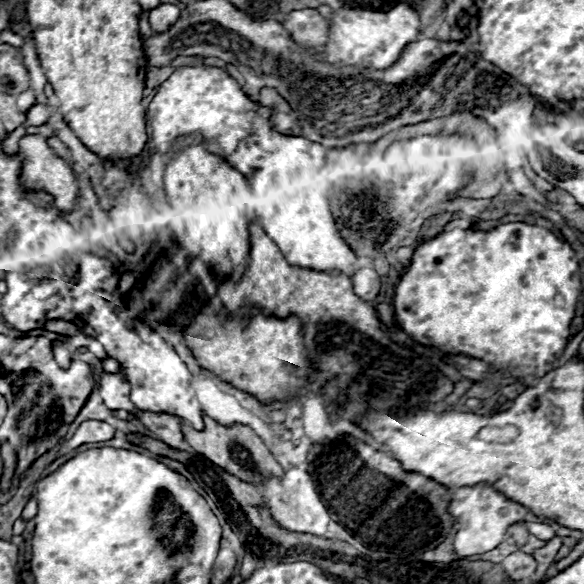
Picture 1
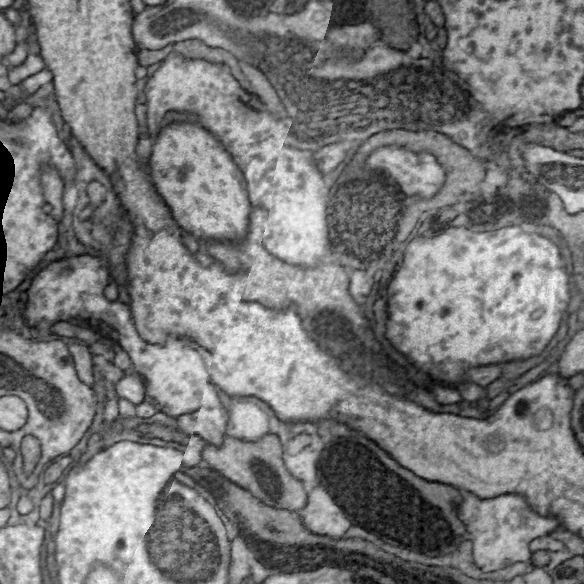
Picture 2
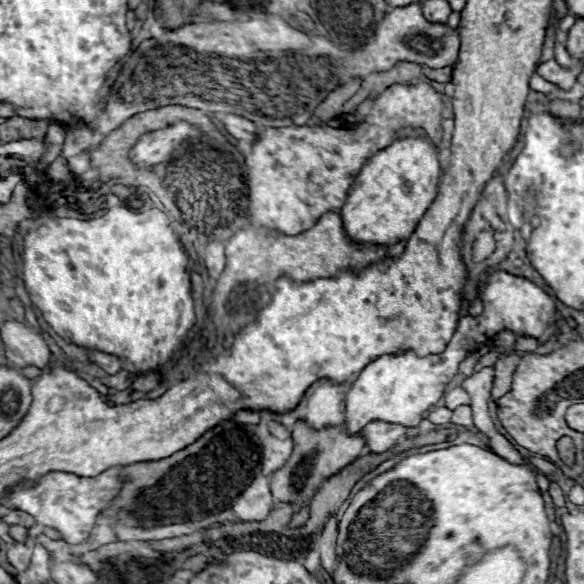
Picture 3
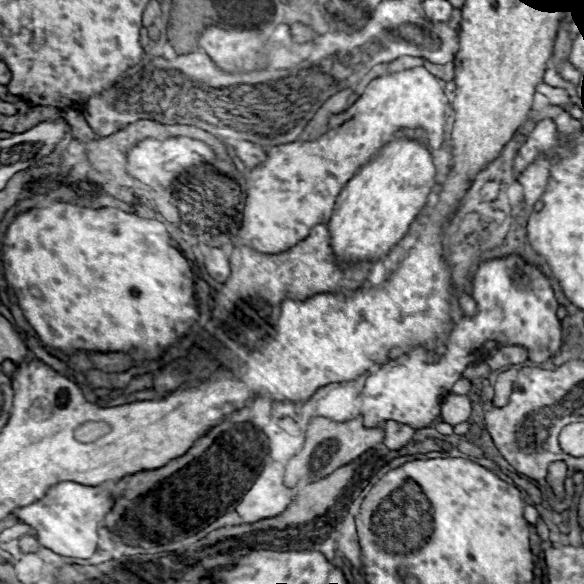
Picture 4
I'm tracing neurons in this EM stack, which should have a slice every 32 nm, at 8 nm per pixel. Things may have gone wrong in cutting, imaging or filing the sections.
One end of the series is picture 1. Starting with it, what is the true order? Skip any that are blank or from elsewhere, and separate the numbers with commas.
1, 4, 2, 3

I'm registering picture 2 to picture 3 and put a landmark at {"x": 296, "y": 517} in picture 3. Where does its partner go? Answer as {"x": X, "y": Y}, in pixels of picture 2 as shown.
{"x": 277, "y": 527}

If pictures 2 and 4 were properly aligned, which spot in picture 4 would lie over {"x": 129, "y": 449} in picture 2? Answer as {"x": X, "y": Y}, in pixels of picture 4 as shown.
{"x": 461, "y": 465}

